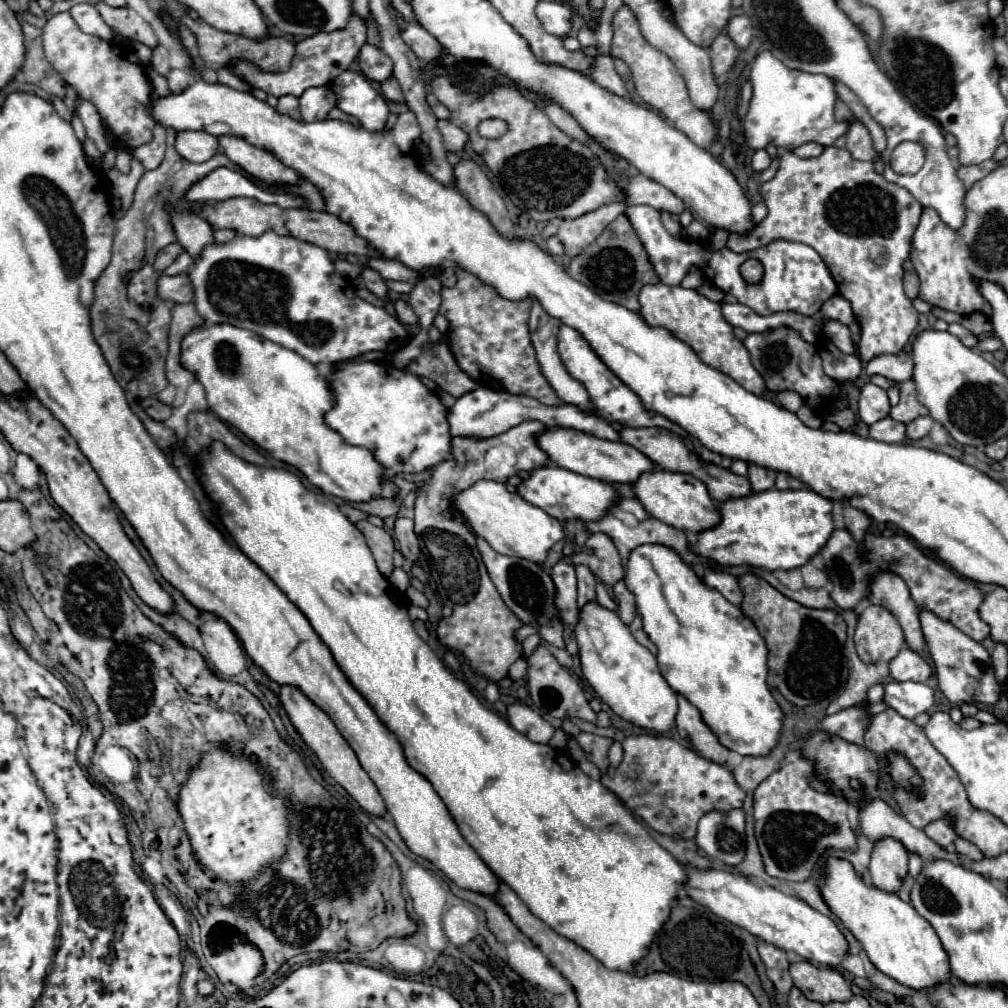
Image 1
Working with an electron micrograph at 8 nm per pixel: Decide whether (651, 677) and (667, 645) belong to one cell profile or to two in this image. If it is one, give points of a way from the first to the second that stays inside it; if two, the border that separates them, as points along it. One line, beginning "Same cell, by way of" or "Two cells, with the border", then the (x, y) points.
Two cells, with the border (655, 654), (662, 677), (677, 694)

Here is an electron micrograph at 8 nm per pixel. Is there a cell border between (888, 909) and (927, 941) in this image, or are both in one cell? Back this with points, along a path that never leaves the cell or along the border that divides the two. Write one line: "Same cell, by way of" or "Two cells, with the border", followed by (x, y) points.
Same cell, by way of (898, 929), (918, 936)

